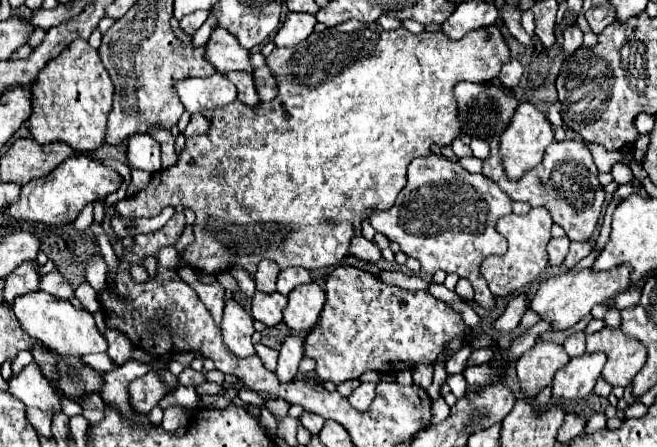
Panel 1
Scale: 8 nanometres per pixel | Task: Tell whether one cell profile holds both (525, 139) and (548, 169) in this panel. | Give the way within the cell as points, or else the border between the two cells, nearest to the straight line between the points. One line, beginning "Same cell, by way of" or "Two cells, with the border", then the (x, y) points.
Two cells, with the border (499, 138), (499, 158), (507, 178), (513, 182), (520, 181), (530, 169), (534, 169), (536, 165), (539, 165), (544, 158), (547, 148), (555, 140)

